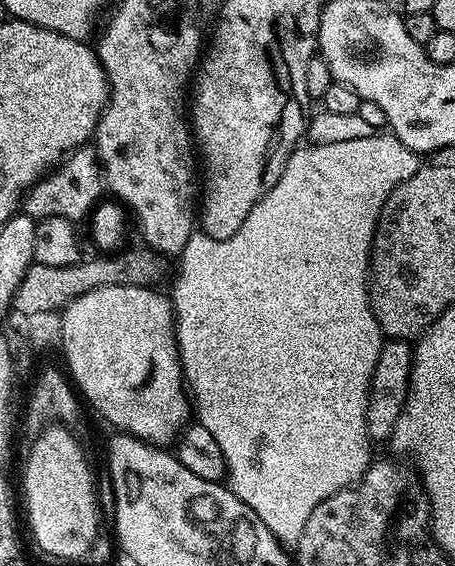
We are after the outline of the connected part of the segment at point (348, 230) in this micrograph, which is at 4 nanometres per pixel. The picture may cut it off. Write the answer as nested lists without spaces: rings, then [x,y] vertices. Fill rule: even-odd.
[[[374,134],[327,145],[306,143],[293,149],[279,182],[271,186],[268,194],[254,206],[251,214],[247,214],[243,226],[239,226],[231,238],[216,240],[197,230],[185,249],[179,253],[181,265],[177,268],[177,281],[171,291],[173,322],[177,326],[177,353],[181,359],[181,372],[185,375],[195,405],[196,419],[207,430],[211,430],[219,450],[223,450],[227,486],[238,498],[247,502],[255,514],[259,514],[261,521],[275,533],[282,545],[296,545],[297,539],[303,534],[303,526],[307,526],[307,518],[311,518],[311,510],[315,510],[315,506],[319,506],[327,497],[356,484],[369,469],[371,441],[365,415],[369,383],[375,362],[379,362],[379,350],[383,343],[383,333],[369,301],[369,251],[373,248],[375,230],[387,198],[395,186],[415,174],[417,167],[418,153],[403,146],[403,142],[399,142],[392,134]]]

